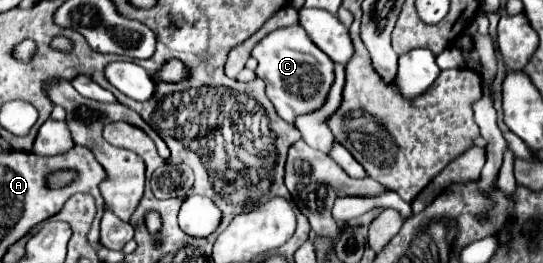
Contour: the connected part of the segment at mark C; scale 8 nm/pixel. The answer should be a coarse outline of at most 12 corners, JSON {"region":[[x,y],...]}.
{"region":[[300,24],[256,44],[256,74],[286,122],[324,104],[332,60]]}

